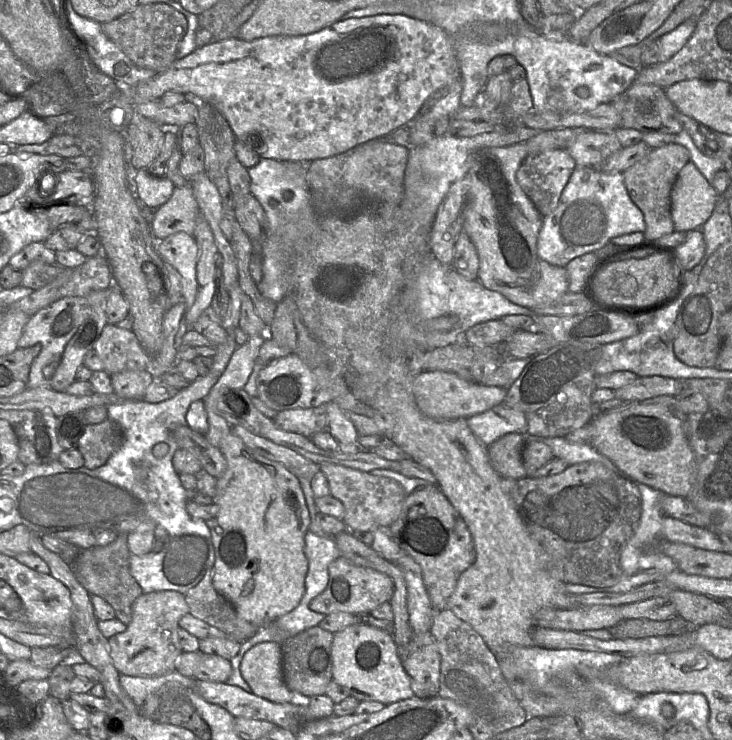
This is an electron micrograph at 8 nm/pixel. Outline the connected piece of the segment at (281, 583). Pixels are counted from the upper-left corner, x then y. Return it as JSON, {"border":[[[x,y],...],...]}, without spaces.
{"border":[[[231,431],[223,435],[218,447],[226,459],[227,468],[216,482],[216,494],[213,498],[213,503],[218,506],[218,513],[213,518],[205,521],[211,533],[215,552],[215,563],[212,569],[213,587],[233,605],[237,615],[241,619],[255,626],[265,626],[294,610],[299,605],[305,593],[305,578],[308,572],[308,561],[304,553],[304,548],[305,535],[309,531],[311,522],[309,510],[298,478],[281,463],[268,459],[258,451],[249,448],[239,436]]]}

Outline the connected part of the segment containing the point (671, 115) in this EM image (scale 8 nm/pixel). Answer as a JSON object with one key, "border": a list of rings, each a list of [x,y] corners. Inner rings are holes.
{"border":[[[652,84],[632,85],[611,101],[620,112],[620,127],[636,129],[642,133],[662,132],[678,134],[684,128],[676,118],[675,105],[665,89]]]}

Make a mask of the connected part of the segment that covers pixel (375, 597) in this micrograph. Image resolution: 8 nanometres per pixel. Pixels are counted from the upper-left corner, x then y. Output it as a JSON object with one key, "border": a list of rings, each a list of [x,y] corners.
{"border":[[[338,557],[329,566],[329,580],[326,589],[310,602],[314,612],[328,615],[346,612],[353,615],[371,614],[383,603],[390,602],[394,583],[387,575],[373,569],[359,567],[343,557]]]}

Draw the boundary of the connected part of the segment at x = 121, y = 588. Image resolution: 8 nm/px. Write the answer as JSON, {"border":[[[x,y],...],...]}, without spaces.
{"border":[[[117,533],[115,540],[106,546],[95,546],[81,550],[70,564],[77,581],[90,595],[97,595],[111,605],[115,618],[128,625],[132,619],[132,607],[143,591],[130,572],[130,552],[127,533]]]}

